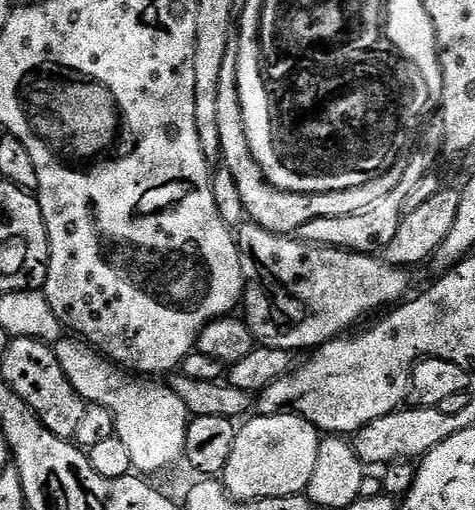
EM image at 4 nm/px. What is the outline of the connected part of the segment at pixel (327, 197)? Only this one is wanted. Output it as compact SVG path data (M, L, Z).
M230 58L223 62L219 78L219 142L221 143L221 160L224 167L231 170L235 184L239 186L239 198L243 198L245 215L252 223L263 226L280 236L293 236L300 233L303 222L316 220L341 220L343 214L355 214L366 207L365 188L352 188L342 192L324 192L323 194L299 194L284 192L270 184L263 174L259 162L251 154L251 142L247 140L245 119L237 93L237 62Z

